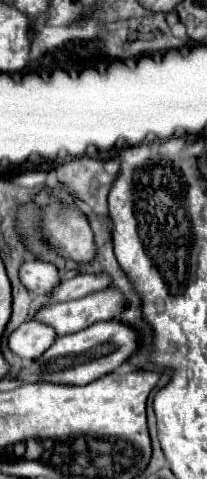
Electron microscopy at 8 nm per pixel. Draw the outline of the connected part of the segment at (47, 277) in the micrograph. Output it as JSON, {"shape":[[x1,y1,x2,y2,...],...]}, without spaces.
{"shape":[[26,261,20,267,20,283,32,293,32,297,38,295,48,295,56,285,58,285,58,271,50,263,42,261]]}

